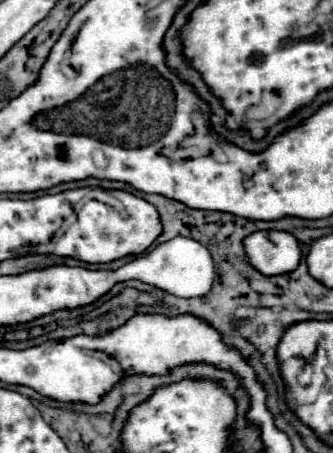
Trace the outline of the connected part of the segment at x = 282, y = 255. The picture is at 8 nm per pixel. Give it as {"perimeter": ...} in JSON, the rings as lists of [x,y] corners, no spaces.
{"perimeter":[[[253,232],[243,244],[253,268],[265,276],[293,272],[301,262],[301,248],[291,232]]]}

